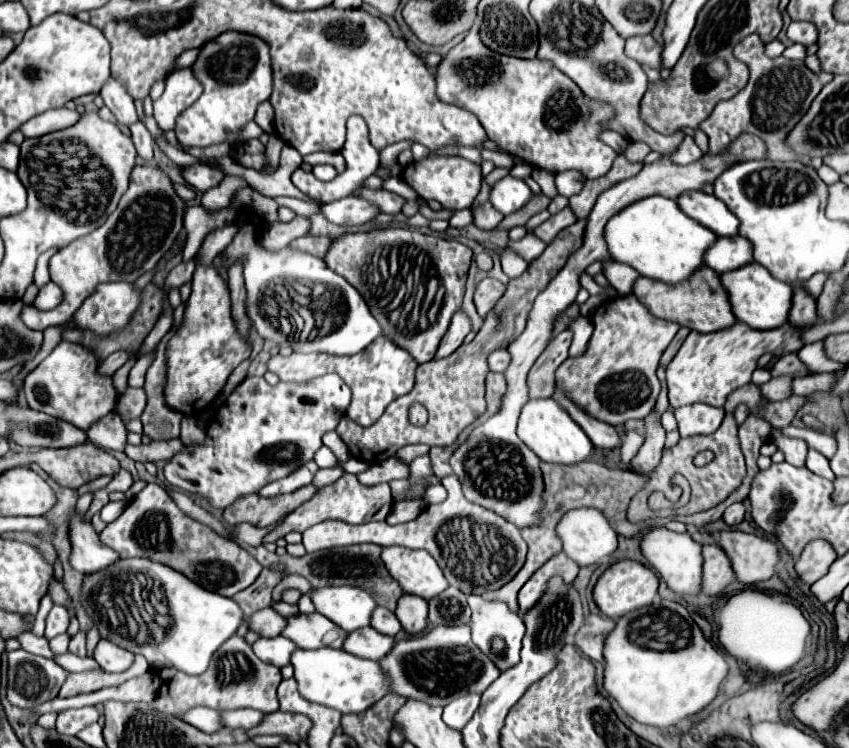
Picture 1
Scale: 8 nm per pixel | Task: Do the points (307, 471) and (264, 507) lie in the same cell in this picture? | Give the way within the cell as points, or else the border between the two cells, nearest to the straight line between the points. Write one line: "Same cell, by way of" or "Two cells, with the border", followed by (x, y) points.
Two cells, with the border (259, 493), (263, 498), (272, 498), (275, 496), (280, 496), (281, 494), (296, 492), (297, 490), (299, 490), (299, 488), (308, 486), (312, 483)

